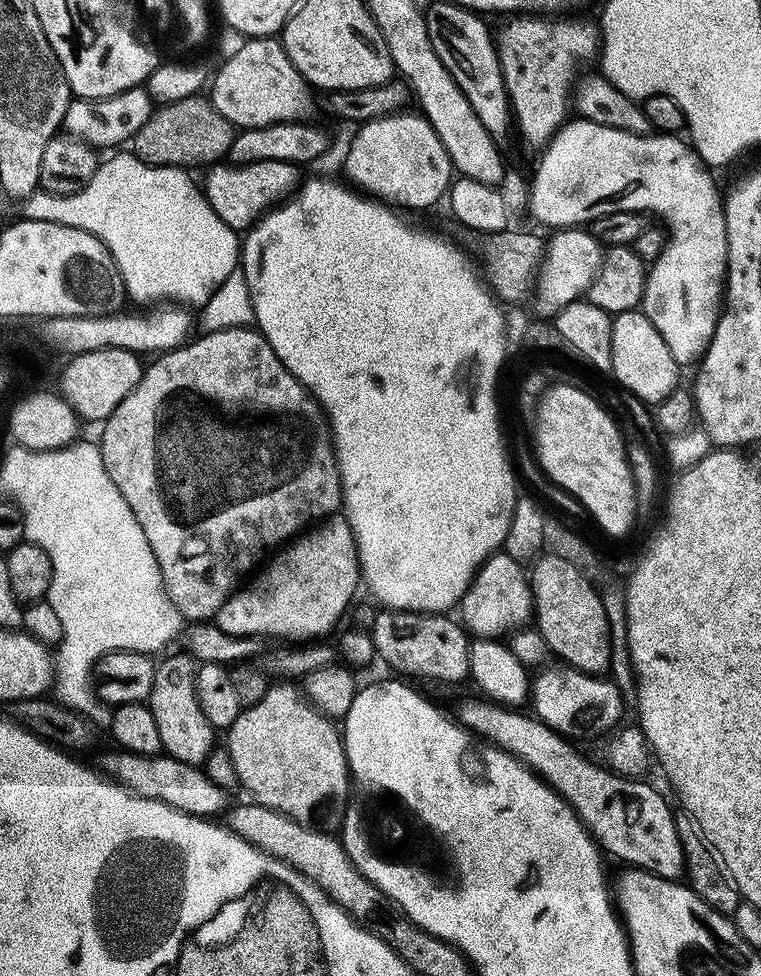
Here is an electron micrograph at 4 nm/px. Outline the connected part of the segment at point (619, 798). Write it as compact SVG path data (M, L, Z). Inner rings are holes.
M487 698L479 699L461 702L458 723L473 737L516 756L532 769L576 811L576 817L607 855L609 852L625 860L625 865L642 868L673 882L685 875L684 851L676 833L676 818L658 789L643 784L643 779L619 776L603 763L596 761L595 764L572 745L575 743L571 739L561 736L535 715L523 716L520 710Z

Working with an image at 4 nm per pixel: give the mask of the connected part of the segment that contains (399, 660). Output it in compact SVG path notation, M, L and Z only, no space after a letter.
M384 610L374 622L376 656L384 659L404 678L422 676L426 680L468 680L471 670L472 640L459 619L439 612Z

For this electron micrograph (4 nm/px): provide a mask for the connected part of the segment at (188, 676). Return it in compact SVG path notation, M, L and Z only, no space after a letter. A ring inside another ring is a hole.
M187 654L180 656L165 655L156 665L154 686L148 695L147 705L154 714L158 732L162 737L163 751L187 764L203 765L215 747L216 729L208 719L198 702L196 694L197 661Z

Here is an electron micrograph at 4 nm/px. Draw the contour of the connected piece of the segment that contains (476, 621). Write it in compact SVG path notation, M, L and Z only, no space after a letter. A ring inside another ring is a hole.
M499 552L477 569L476 577L462 601L462 620L473 637L486 640L504 638L533 619L534 595L529 575L523 568L521 561Z

